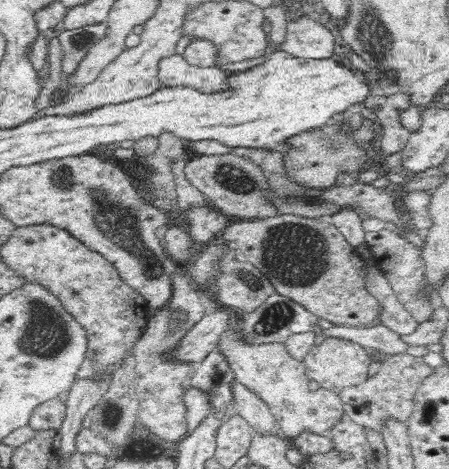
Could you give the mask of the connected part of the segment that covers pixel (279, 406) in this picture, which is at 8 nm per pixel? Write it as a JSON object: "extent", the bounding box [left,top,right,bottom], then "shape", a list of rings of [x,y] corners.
{"extent":[218,321,345,439],"shape":[[[236,321],[222,335],[218,346],[234,370],[236,381],[246,386],[252,393],[258,395],[264,403],[268,404],[270,412],[281,427],[281,433],[285,433],[287,438],[296,439],[300,435],[325,436],[327,438],[328,433],[345,414],[339,394],[334,393],[331,389],[326,389],[326,387],[319,387],[314,391],[310,390],[305,365],[288,354],[285,344],[269,343],[250,346],[238,334],[235,323]]]}

